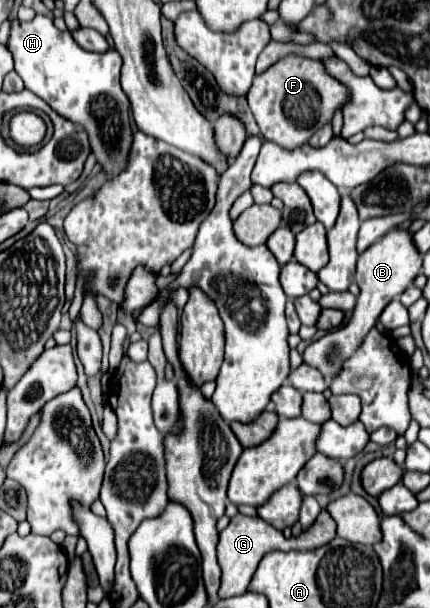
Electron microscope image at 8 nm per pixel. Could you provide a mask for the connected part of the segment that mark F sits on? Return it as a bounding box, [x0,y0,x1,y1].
[248,56,346,150]

